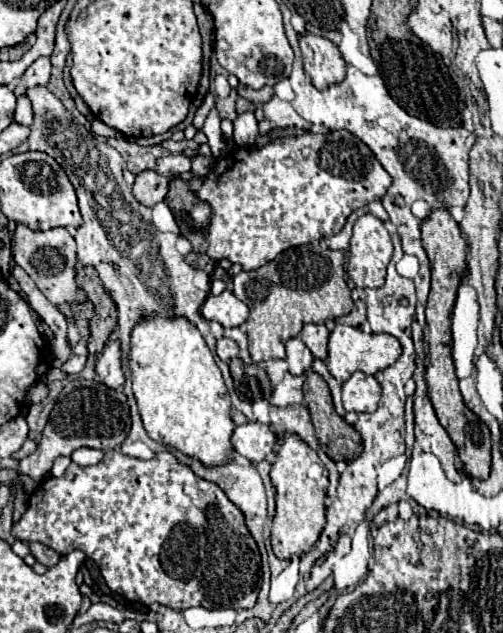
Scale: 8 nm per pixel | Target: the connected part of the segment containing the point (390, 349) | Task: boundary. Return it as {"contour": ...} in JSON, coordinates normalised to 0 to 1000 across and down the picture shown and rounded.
{"contour":[[[668,512],[668,518],[656,528],[656,543],[652,543],[652,585],[668,600],[684,603],[708,585],[716,585],[724,591],[755,588],[755,585],[779,578],[795,559],[799,559],[799,547],[775,528],[724,528],[712,518]]]}

